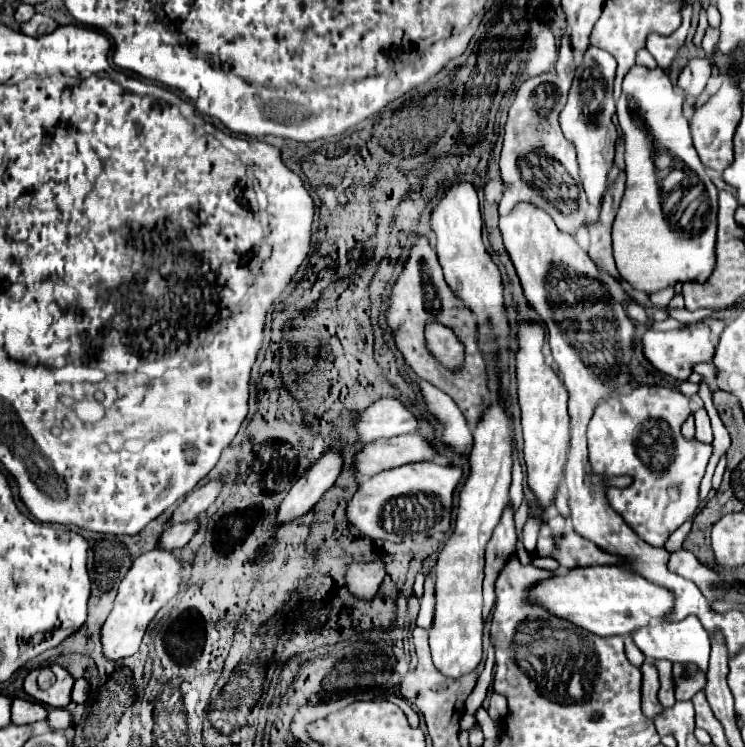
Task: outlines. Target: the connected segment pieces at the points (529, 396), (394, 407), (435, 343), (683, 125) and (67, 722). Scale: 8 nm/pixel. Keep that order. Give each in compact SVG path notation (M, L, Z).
M518 317L518 355L516 355L516 375L518 375L518 401L522 409L524 427L524 461L526 461L526 481L536 497L536 505L546 511L556 497L562 469L566 463L570 429L568 429L568 391L558 375L544 363L542 343L544 327L540 323L530 323Z
M396 397L380 399L366 411L358 413L358 433L362 443L370 443L382 437L414 433L416 429L418 429L418 419Z
M428 323L426 327L426 345L432 351L432 355L446 365L448 369L458 369L462 365L464 347L456 339L456 335L444 327L442 323Z
M634 65L632 71L624 77L622 83L622 97L618 101L618 119L620 127L626 133L626 191L622 205L618 209L614 229L612 229L612 241L614 241L614 259L618 273L622 279L626 279L636 291L644 293L654 293L664 287L674 285L676 281L706 281L714 269L714 257L716 257L716 217L706 217L700 231L684 231L682 227L676 227L668 221L668 215L662 209L662 199L660 199L660 181L656 177L656 165L654 165L654 155L668 151L672 157L680 159L686 163L690 171L694 171L700 181L704 183L704 189L716 189L706 175L706 169L702 161L696 155L696 149L692 145L692 133L688 127L688 121L682 113L682 97L676 93L672 87L668 75L662 69L646 69L640 65Z
M50 709L48 713L48 723L56 729L56 731L64 731L72 725L74 717L70 713L70 709Z

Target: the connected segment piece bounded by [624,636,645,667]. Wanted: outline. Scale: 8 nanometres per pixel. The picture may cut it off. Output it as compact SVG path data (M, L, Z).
M630 636L625 638L625 653L629 661L640 667L645 660L644 654L637 648Z

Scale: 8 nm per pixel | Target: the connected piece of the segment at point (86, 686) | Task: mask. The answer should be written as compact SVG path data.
M76 679L74 689L72 689L72 701L74 703L86 703L88 695L90 695L90 683L88 683L88 679Z

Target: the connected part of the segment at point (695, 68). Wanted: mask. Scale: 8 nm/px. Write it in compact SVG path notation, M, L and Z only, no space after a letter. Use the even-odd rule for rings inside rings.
M692 59L684 71L680 73L678 87L684 91L684 103L688 107L698 107L706 103L708 93L706 93L706 83L712 75L710 63L704 59Z

